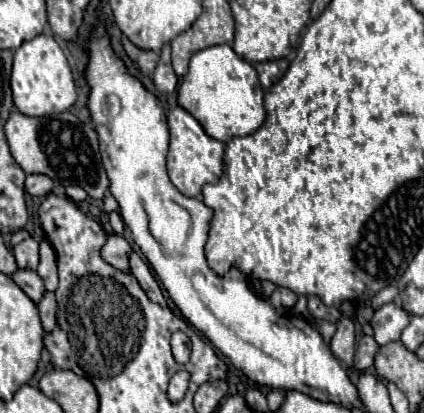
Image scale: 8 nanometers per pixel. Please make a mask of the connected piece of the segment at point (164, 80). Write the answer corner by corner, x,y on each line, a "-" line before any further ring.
170,45
162,47
162,57
160,57
160,63
158,63
152,79
154,79
156,89
162,93
172,93
176,89
178,77
170,65

